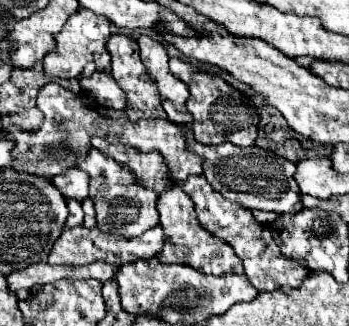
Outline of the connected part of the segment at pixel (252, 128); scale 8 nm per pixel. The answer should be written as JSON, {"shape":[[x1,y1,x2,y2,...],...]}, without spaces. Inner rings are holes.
{"shape":[[177,57,169,59,169,69,173,75,183,79,189,87,187,111,193,115,191,127,195,133,195,141,203,145,219,145,223,141,231,141,239,147,249,147,255,143,259,115,257,115,257,109,251,105,251,101,245,99,240,91,227,85,227,81,215,79,215,75,203,73,195,67,191,67,191,71,187,73,187,63]]}

